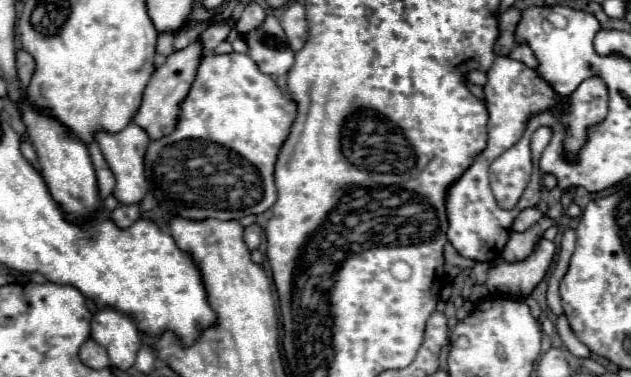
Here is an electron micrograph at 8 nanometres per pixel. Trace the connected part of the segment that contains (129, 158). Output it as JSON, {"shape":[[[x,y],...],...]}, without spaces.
{"shape":[[[129,123],[125,129],[121,129],[119,133],[107,133],[107,131],[97,131],[95,139],[111,167],[111,171],[115,173],[117,185],[113,195],[117,197],[119,203],[139,203],[143,199],[143,195],[147,193],[147,181],[145,181],[145,171],[143,171],[143,157],[149,145],[149,135],[145,133],[145,129],[141,129],[137,123]]]}

